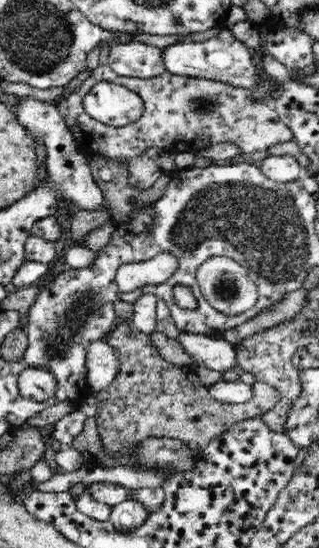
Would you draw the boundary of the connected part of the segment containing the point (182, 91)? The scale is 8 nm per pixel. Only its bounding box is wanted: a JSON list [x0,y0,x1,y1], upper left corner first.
[55,65,296,162]

